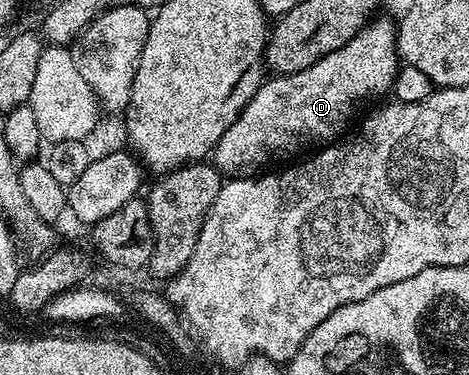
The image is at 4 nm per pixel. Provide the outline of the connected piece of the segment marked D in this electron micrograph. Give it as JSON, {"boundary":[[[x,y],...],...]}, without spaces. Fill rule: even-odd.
{"boundary":[[[381,16],[367,22],[366,27],[356,37],[344,44],[336,52],[316,60],[312,68],[304,68],[304,72],[283,74],[263,81],[262,87],[252,96],[252,100],[240,112],[240,116],[220,136],[212,151],[213,165],[230,178],[252,178],[265,171],[273,158],[286,158],[289,154],[298,154],[301,150],[322,148],[333,143],[334,138],[354,118],[361,102],[369,98],[378,98],[381,94],[389,95],[394,85],[394,77],[398,74],[400,55],[396,49],[396,26]]]}

